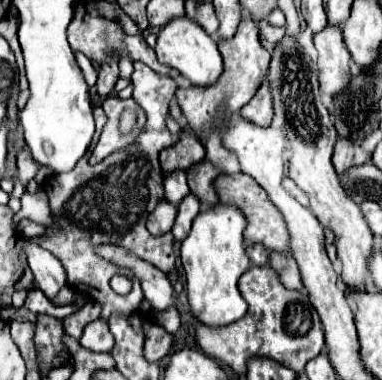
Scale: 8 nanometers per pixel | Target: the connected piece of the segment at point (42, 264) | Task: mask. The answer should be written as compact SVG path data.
M26 240L26 256L28 256L28 264L32 268L34 280L38 284L38 288L48 296L54 298L58 294L58 290L66 284L66 272L60 264L60 260L44 250L42 246Z

